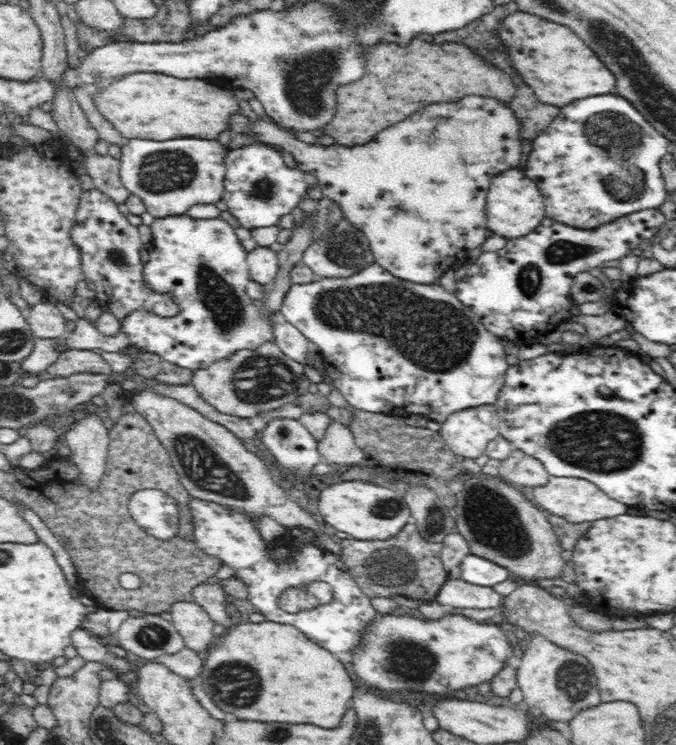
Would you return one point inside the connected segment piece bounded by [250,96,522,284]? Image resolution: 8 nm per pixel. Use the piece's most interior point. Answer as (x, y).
(406, 190)

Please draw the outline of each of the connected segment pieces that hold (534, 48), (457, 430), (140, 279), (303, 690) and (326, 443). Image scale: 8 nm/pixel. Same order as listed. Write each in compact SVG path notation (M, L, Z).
M522 11L512 12L500 22L498 39L508 51L513 69L544 104L563 107L578 98L608 94L614 90L614 76L596 54L570 30Z
M495 405L465 408L448 415L439 434L444 446L463 458L475 459L499 434L499 414Z
M96 187L82 192L82 212L78 212L78 228L74 228L74 241L81 249L81 269L86 280L92 284L97 295L97 301L108 307L110 313L116 315L120 324L130 316L132 312L149 312L159 318L174 318L180 311L180 307L174 298L166 293L158 293L156 289L150 289L146 283L144 270L146 267L140 261L140 249L145 246L141 239L137 226L132 225L125 214L118 210L116 204L108 195L104 194Z
M238 624L208 650L200 676L210 698L242 720L290 722L334 728L340 724L354 684L328 650L310 642L292 625Z
M332 421L324 439L318 442L324 462L332 466L350 466L364 463L365 454L356 444L351 428Z

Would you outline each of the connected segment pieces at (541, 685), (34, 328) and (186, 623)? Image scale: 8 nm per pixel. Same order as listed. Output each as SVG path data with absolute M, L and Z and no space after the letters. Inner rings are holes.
M542 634L530 637L522 662L516 672L516 682L522 691L523 700L531 710L547 721L569 722L580 711L600 704L597 678L589 659L548 641Z
M41 301L28 310L26 316L34 339L64 338L68 333L62 312L50 302Z
M180 601L172 605L170 612L173 626L189 649L203 652L210 648L215 641L215 622L200 605L194 601Z

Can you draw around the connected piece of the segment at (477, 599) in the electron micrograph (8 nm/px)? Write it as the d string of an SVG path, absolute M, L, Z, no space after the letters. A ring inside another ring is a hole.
M450 579L442 584L437 594L437 602L445 608L492 609L497 613L503 596L492 587L483 587L464 582L462 579Z

